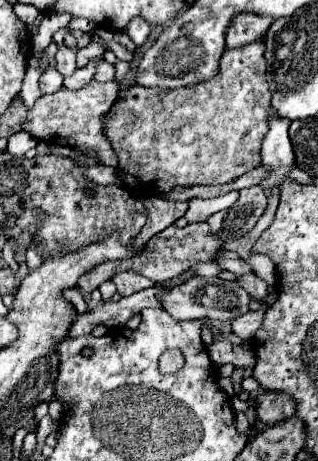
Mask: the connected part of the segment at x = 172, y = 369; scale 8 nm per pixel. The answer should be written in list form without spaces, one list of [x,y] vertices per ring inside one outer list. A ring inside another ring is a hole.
[[[171,349],[163,353],[159,358],[159,369],[164,375],[175,374],[185,363],[182,353],[177,349]]]

